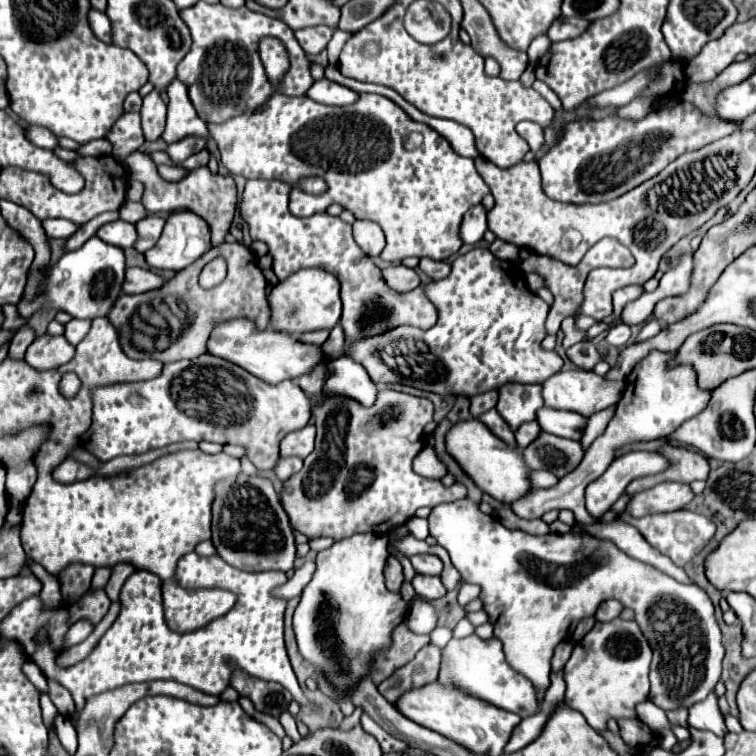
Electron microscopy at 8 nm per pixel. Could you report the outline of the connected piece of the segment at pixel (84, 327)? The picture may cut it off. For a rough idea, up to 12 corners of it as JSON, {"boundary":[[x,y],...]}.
{"boundary":[[70,320],[66,340],[78,344],[90,330],[88,320]]}

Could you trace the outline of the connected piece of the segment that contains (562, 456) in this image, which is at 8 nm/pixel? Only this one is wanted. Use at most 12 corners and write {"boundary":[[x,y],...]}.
{"boundary":[[540,432],[522,450],[530,470],[562,478],[582,460],[580,442]]}

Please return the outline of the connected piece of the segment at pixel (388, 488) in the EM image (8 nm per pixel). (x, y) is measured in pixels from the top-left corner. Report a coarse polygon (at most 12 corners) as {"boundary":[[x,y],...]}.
{"boundary":[[312,398],[316,448],[282,484],[292,530],[390,534],[466,498],[412,460],[430,400]]}

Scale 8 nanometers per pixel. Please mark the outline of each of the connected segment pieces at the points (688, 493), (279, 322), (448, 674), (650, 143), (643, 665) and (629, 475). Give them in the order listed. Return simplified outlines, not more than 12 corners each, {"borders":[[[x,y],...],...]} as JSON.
{"borders":[[[662,482],[632,494],[634,518],[682,510],[694,492],[688,484]],[[298,270],[268,294],[270,326],[332,330],[342,314],[338,280]],[[498,638],[442,650],[440,680],[528,718],[536,688]],[[690,102],[564,124],[538,158],[558,202],[606,202],[736,132]],[[634,620],[596,622],[564,702],[598,732],[638,718],[652,650]],[[628,452],[585,489],[600,521],[634,478],[658,474],[658,452]]]}

